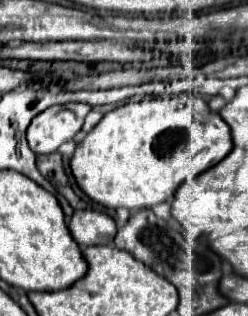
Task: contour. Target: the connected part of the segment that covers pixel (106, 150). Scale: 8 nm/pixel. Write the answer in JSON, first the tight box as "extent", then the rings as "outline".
{"extent":[69,93,231,209],"outline":[[[179,93],[167,99],[129,101],[105,113],[103,119],[85,135],[69,159],[71,173],[85,195],[107,209],[149,209],[157,203],[171,201],[175,191],[187,179],[207,171],[231,151],[231,131],[227,123],[213,113],[207,103],[193,93]]]}

